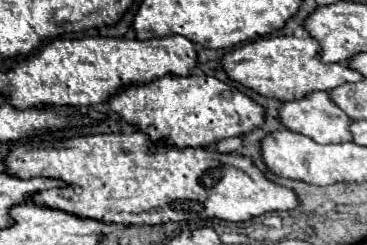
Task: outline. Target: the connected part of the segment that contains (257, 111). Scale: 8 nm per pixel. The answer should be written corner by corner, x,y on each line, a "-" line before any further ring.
164,75
146,85
130,85
108,105
112,113
122,115
124,121
150,135
150,141
166,139
174,147
208,147
220,139
242,137
260,127
266,113
262,105
234,85
208,75

